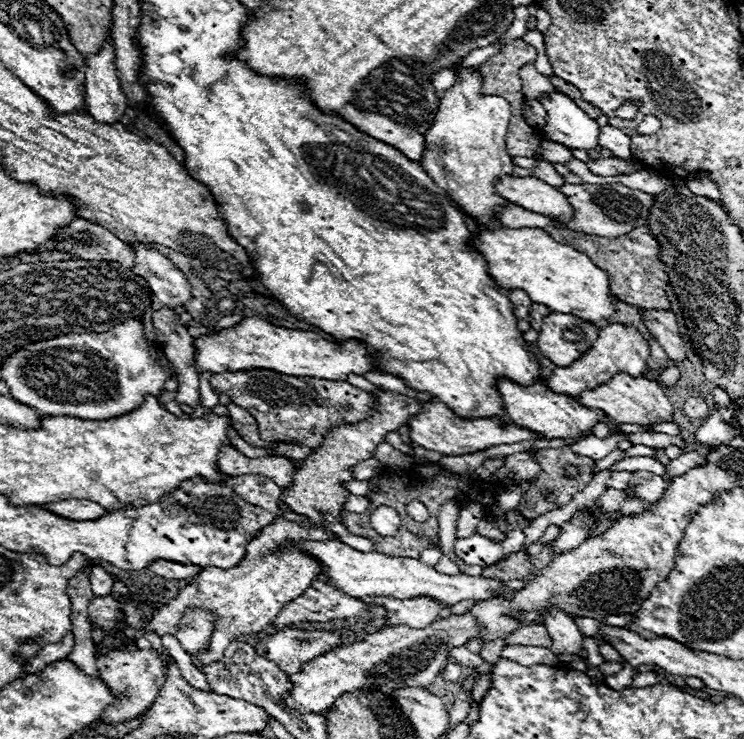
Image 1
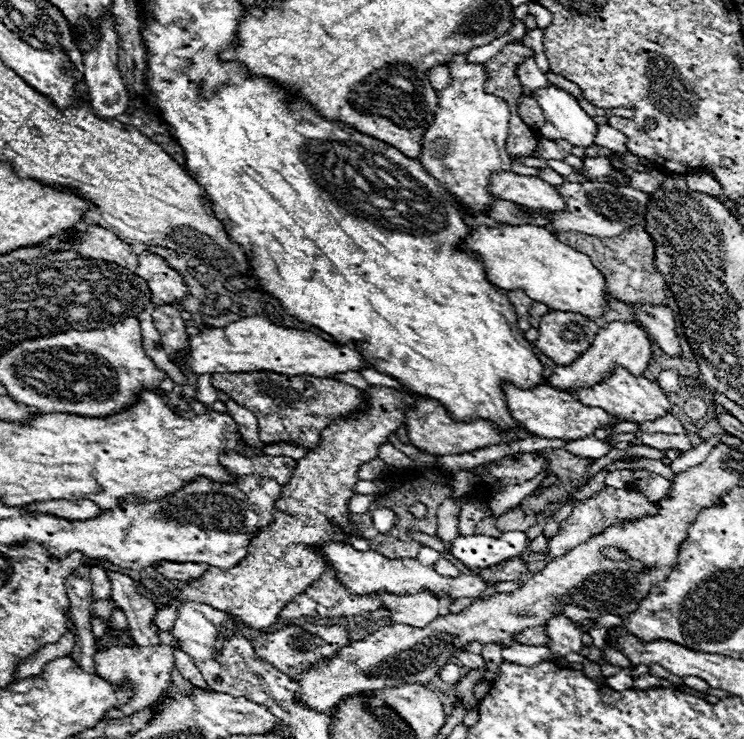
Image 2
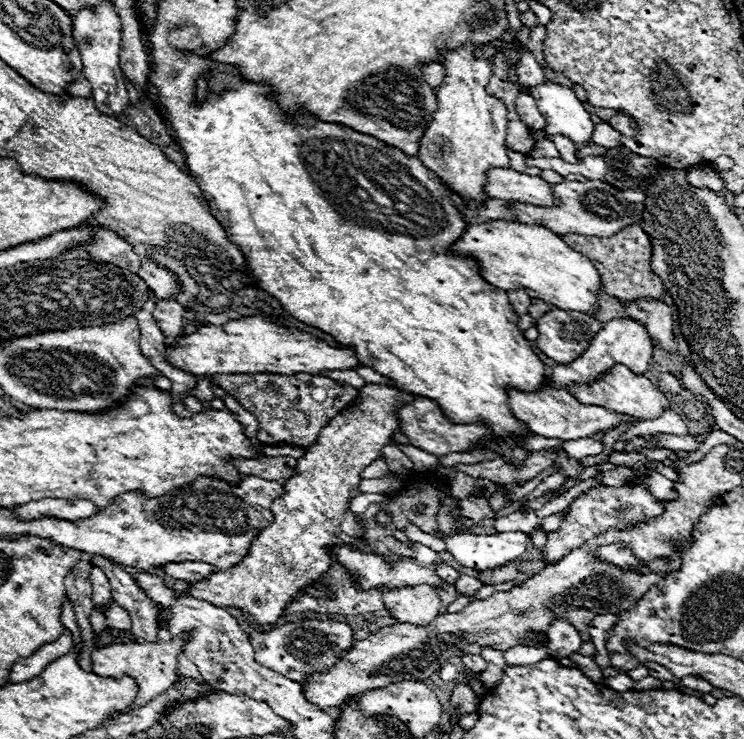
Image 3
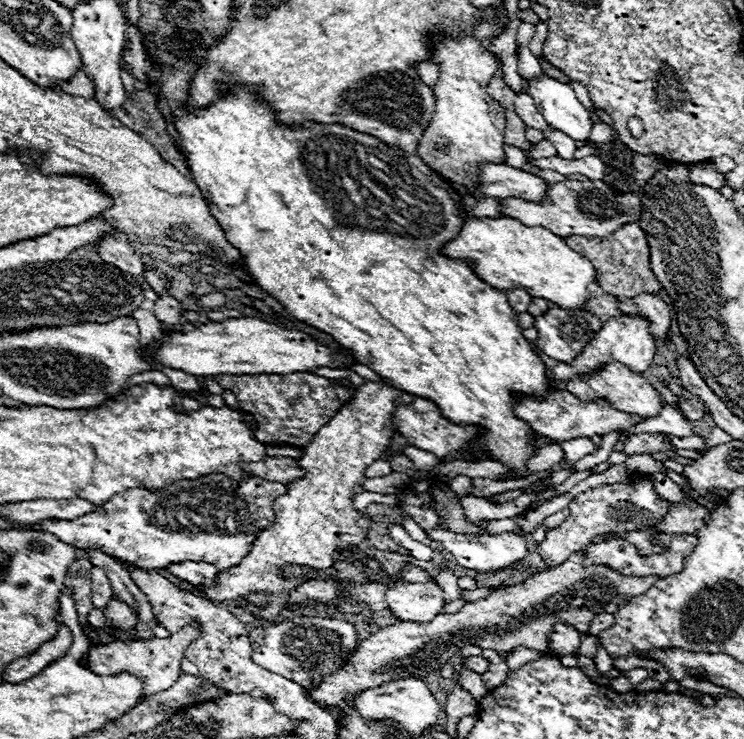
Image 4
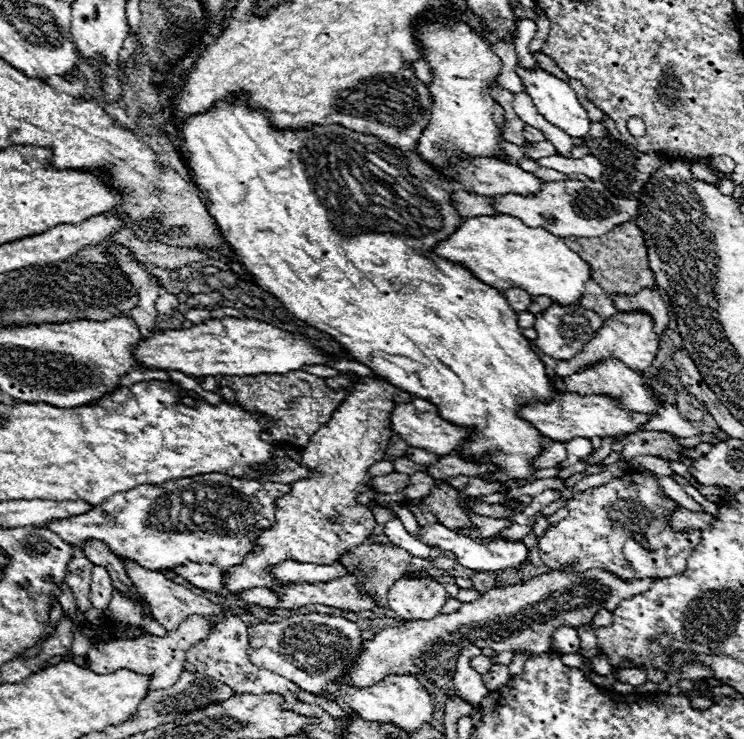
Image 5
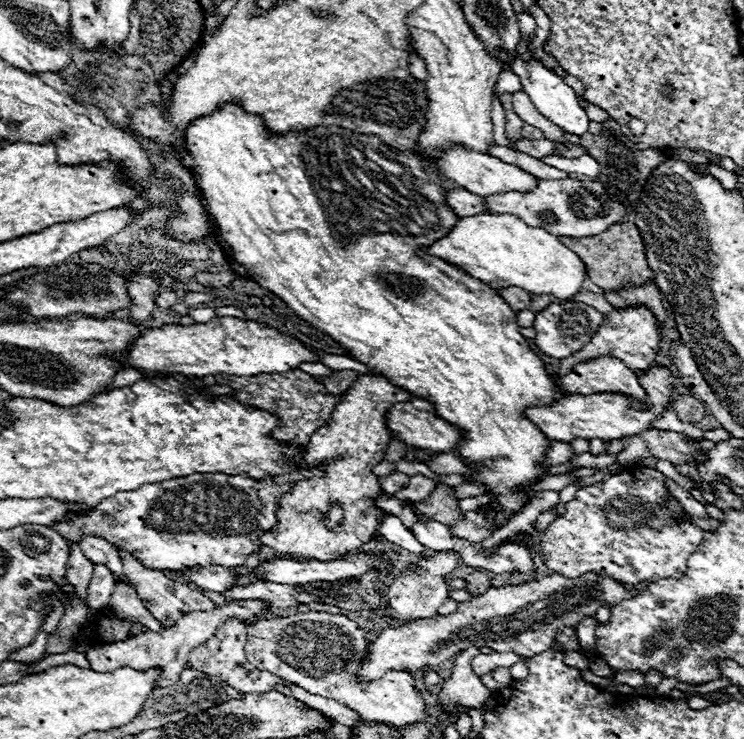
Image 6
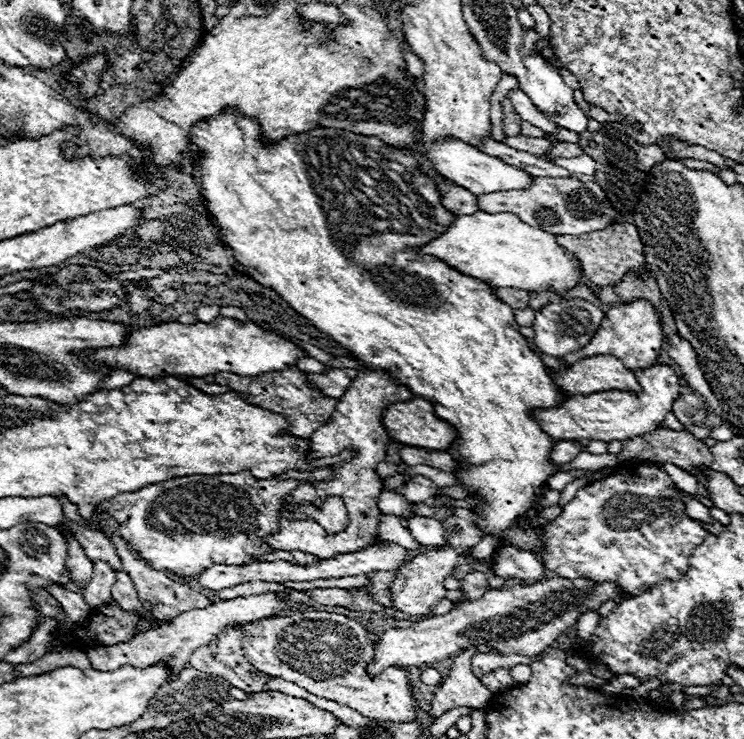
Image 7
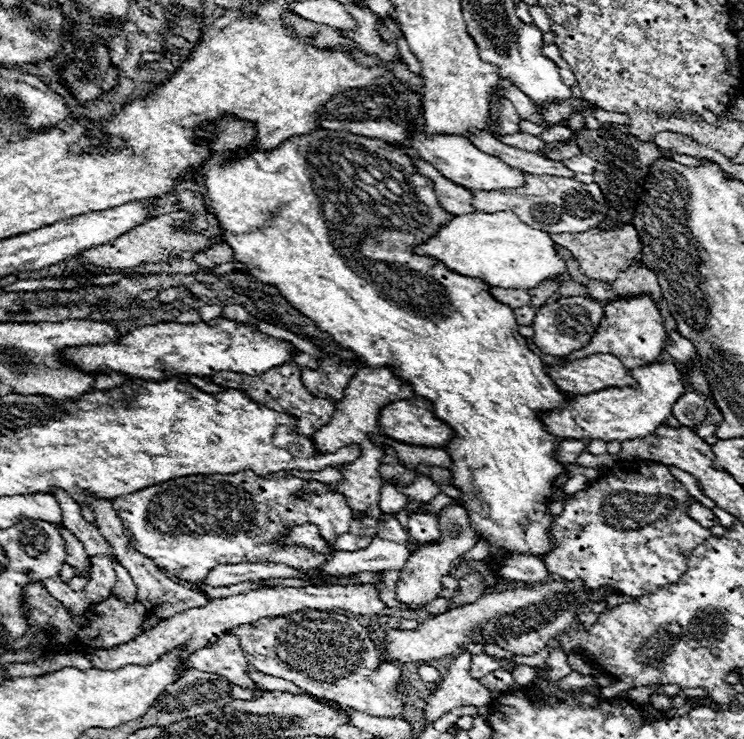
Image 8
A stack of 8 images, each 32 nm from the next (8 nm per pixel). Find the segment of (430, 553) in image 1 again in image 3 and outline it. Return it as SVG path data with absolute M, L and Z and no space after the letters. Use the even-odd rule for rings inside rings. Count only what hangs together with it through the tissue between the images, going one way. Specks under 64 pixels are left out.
M416 544L416 554L414 554L414 558L418 560L418 562L422 562L422 564L434 564L436 562L436 558L438 558L438 552L434 552L434 550L430 550L428 546L422 546L422 544Z

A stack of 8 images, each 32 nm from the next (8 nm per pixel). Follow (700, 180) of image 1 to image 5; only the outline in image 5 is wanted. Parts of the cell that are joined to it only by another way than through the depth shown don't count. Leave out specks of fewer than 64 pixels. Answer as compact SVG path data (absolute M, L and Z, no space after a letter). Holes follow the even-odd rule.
M696 162L696 164L690 164L690 170L692 170L696 180L704 180L704 182L710 182L710 184L716 184L716 186L722 184L720 176L708 164L698 164Z

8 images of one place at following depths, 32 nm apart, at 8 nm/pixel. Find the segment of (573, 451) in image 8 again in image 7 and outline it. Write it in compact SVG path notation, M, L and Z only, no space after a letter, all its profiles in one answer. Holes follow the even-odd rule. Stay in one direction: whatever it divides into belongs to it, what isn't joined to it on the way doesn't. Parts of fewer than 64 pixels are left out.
M556 442L556 446L552 446L550 452L550 462L554 464L564 464L564 462L572 462L578 456L578 448L574 442Z

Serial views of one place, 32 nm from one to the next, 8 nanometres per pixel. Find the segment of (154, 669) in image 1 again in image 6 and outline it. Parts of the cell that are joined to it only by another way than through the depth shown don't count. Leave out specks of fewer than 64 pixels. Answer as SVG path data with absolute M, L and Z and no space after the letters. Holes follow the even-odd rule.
M238 600L238 602L226 604L226 606L218 606L216 610L210 610L210 612L190 612L184 618L180 618L176 622L176 626L164 628L162 634L142 632L140 636L134 636L134 638L128 638L128 640L122 640L122 642L98 644L98 646L92 646L86 652L86 658L88 658L90 668L94 672L112 672L112 670L122 668L122 666L130 666L130 668L142 670L142 672L146 672L150 668L158 668L158 670L162 670L162 676L154 682L154 686L156 688L170 686L170 684L174 684L178 680L180 672L186 668L190 650L196 648L198 644L206 642L216 632L216 628L220 624L224 624L228 618L250 620L250 618L258 616L260 612L264 612L264 610L268 610L268 606L264 606L262 602L256 602L256 600Z

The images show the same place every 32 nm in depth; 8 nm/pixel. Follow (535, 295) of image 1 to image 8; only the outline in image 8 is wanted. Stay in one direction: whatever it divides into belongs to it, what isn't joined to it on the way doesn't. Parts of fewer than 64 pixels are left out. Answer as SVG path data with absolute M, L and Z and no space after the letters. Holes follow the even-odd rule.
M474 212L454 216L436 236L426 240L424 244L414 248L418 256L434 256L444 262L450 270L480 278L490 286L498 288L536 288L544 280L556 280L558 286L564 282L572 282L568 274L568 264L554 250L554 240L548 232L536 230L522 220L518 220L512 212Z

